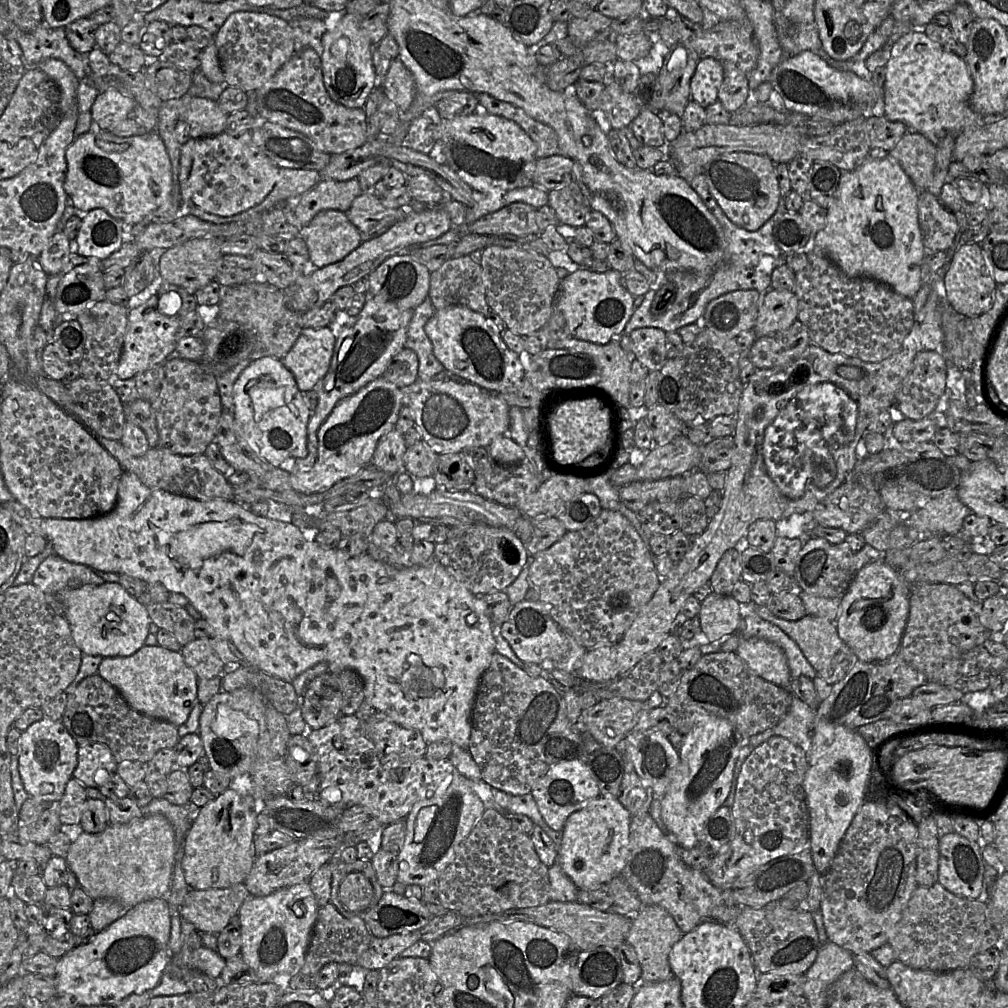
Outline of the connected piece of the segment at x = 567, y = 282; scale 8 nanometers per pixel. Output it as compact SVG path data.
M579 269L561 279L555 307L562 313L572 337L607 344L624 334L625 326L635 310L634 298L623 285L623 273L613 269L603 273Z

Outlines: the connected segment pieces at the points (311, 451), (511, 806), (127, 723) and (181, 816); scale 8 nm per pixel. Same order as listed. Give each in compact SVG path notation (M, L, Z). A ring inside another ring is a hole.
M368 297L361 312L356 316L338 314L336 342L330 366L313 388L317 393L317 406L307 426L308 455L296 459L298 471L307 472L315 465L318 458L318 431L334 407L342 399L381 377L393 356L404 348L412 315L413 309L402 309L391 302L373 297Z
M492 787L492 796L493 800L506 812L523 814L529 817L534 825L541 827L554 842L558 853L562 841L562 831L554 831L546 824L539 813L531 793L525 795L512 795Z
M98 673L83 679L76 689L67 695L61 722L78 746L105 744L117 764L132 761L150 763L158 751L174 748L180 739L177 726L132 709L117 689Z
M153 798L145 807L140 808L143 816L160 814L173 826L177 851L184 851L186 835L198 816L199 808L189 802L186 805L174 805L165 798Z

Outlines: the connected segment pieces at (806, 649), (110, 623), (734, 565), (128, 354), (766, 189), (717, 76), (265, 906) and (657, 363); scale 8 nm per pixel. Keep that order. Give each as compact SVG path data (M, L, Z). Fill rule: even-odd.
M752 600L740 606L742 619L747 614L756 614L778 626L796 642L817 672L824 669L844 645L838 635L835 622L812 615L805 615L796 621L785 620L776 617L766 606L756 605Z
M119 583L102 585L85 584L63 589L54 600L61 606L69 623L75 644L83 655L127 657L145 644L149 634L149 618L146 607L131 596Z
M731 548L719 560L709 584L713 593L731 595L735 584L741 579L740 553Z
M155 294L140 306L128 309L128 325L116 373L116 377L121 380L131 379L156 365L164 364L168 355L176 348L180 337L181 318L161 312L158 298L159 295Z
M751 152L722 154L706 166L706 179L711 195L726 216L746 230L758 230L778 207L780 189L775 163L767 156Z
M700 58L690 78L690 99L703 108L716 102L722 80L721 63L714 58Z
M308 882L263 897L250 894L244 901L237 913L241 926L240 955L254 971L258 982L268 982L280 973L293 976L299 971L309 947L318 908Z
M643 327L633 330L629 337L636 360L649 371L660 371L667 361L666 332L659 328Z

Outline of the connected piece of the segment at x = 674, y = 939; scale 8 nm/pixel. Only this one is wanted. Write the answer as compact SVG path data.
M643 905L643 907L633 915L626 942L633 946L637 954L642 970L641 983L660 982L673 977L669 964L669 954L682 935L682 931L677 926L673 917L662 907Z

